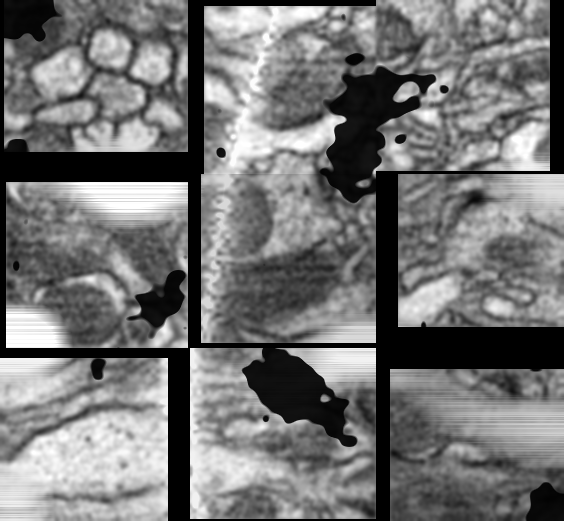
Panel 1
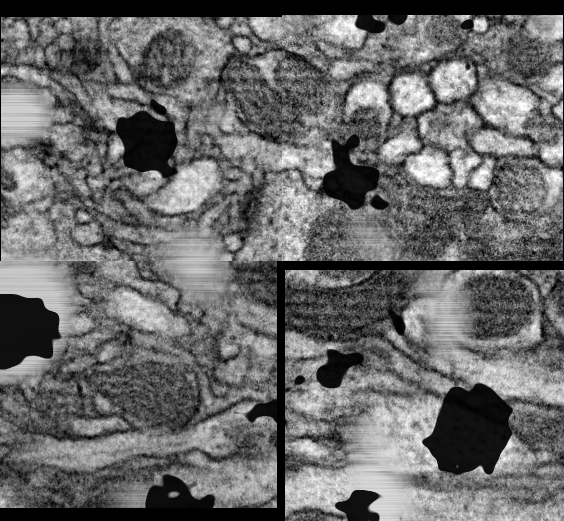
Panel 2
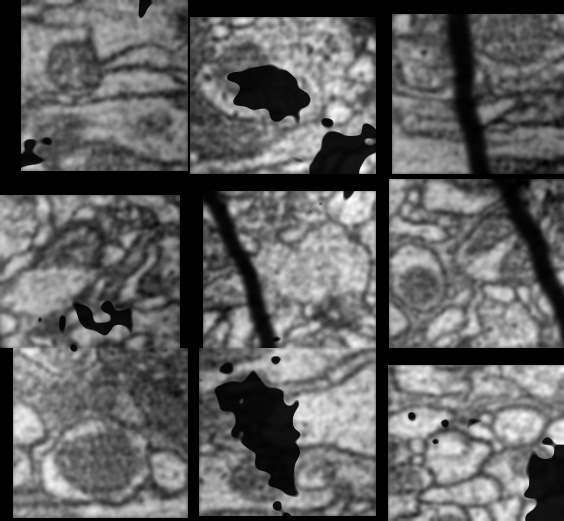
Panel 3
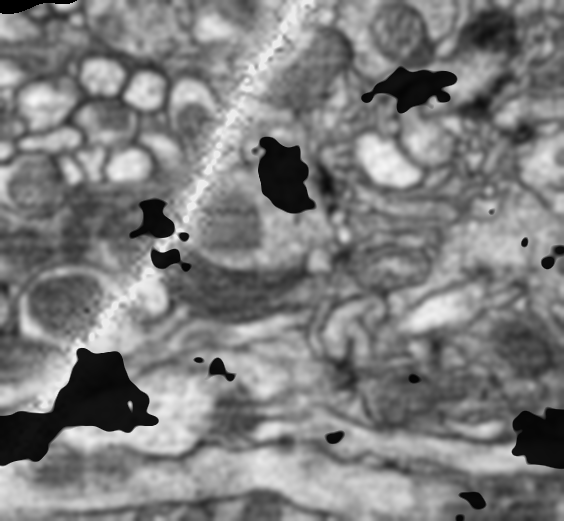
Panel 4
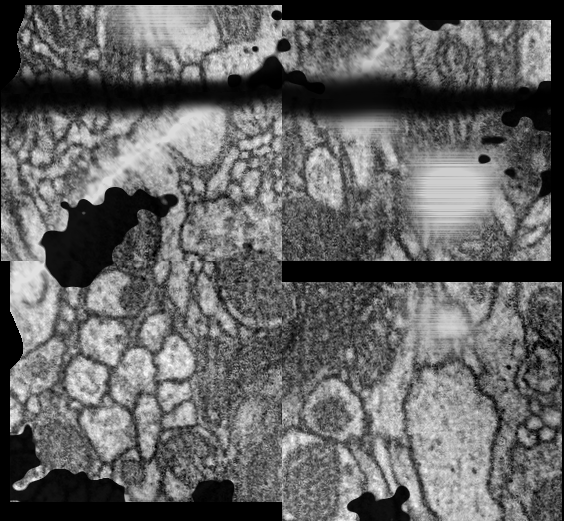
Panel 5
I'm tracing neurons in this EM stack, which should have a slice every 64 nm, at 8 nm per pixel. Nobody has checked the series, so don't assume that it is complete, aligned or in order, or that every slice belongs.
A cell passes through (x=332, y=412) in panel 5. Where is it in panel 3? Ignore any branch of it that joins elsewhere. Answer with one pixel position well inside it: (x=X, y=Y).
(x=170, y=472)

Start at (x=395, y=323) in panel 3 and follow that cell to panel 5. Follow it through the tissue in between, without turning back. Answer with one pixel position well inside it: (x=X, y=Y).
(x=154, y=328)

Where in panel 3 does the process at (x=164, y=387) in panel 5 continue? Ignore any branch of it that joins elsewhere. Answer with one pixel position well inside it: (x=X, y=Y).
(x=506, y=512)

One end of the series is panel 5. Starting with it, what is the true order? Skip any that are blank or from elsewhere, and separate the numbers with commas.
5, 1, 2, 4, 3

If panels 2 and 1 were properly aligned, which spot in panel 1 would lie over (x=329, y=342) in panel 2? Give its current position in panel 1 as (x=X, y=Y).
(x=248, y=319)

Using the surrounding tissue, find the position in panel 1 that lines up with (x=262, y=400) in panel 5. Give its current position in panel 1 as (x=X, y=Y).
(x=108, y=252)

